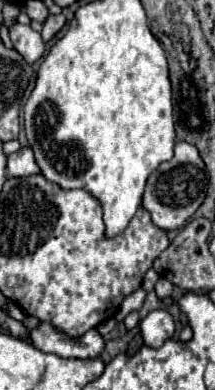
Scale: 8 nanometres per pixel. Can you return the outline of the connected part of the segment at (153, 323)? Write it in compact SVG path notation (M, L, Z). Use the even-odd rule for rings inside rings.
M167 309L151 311L141 321L141 335L145 339L145 345L149 347L161 347L167 339L173 337L173 333L175 333L175 323Z

